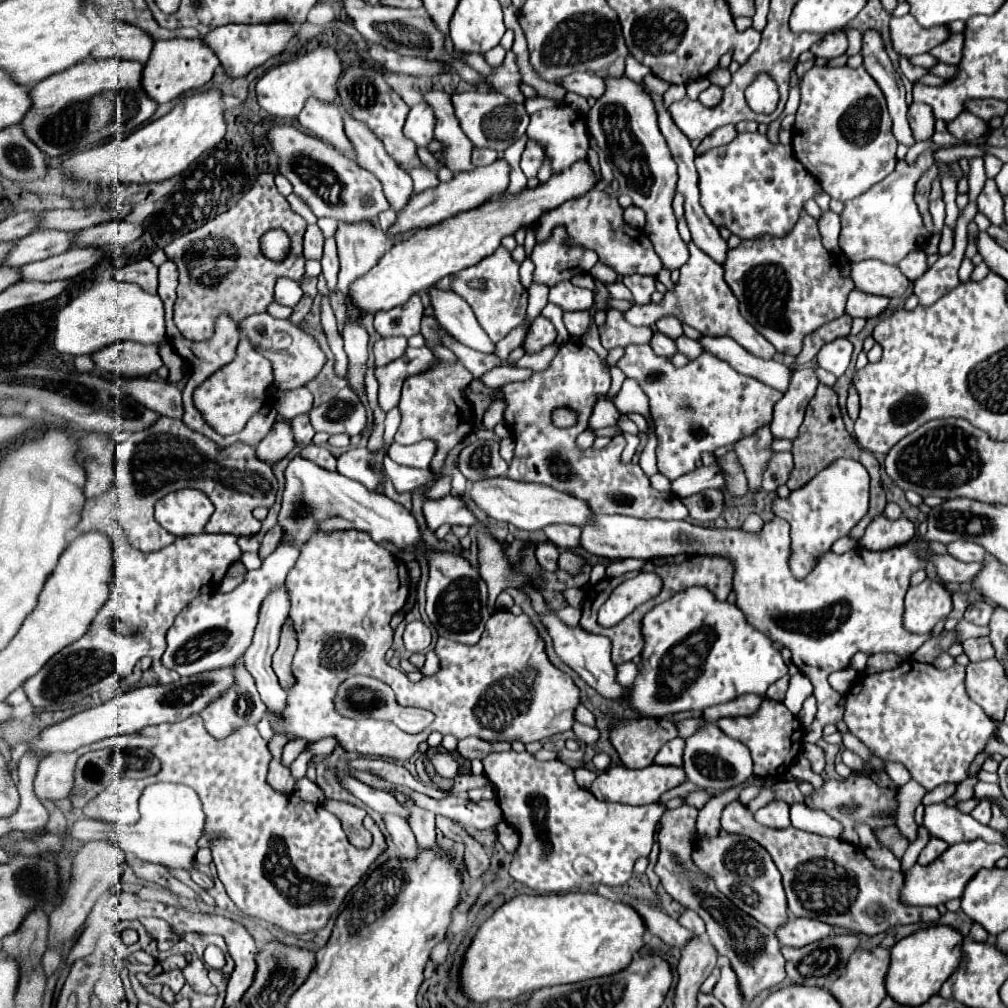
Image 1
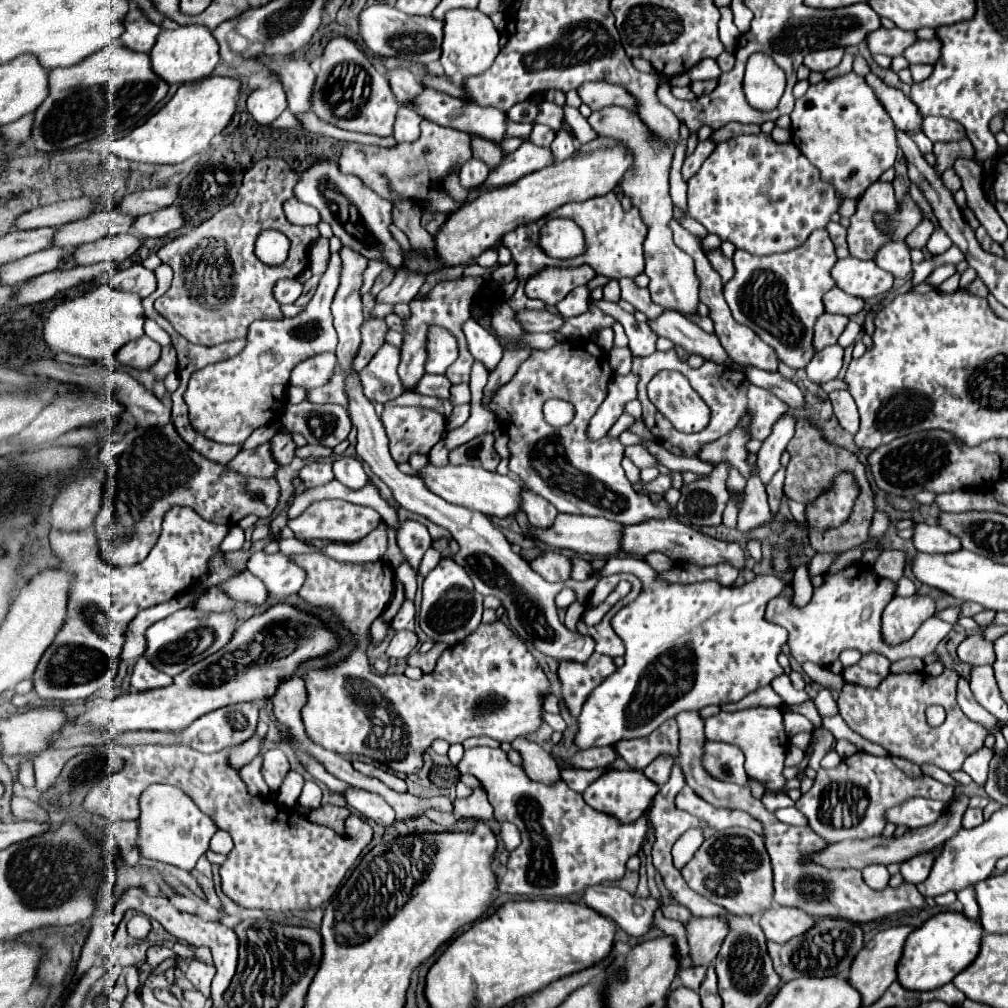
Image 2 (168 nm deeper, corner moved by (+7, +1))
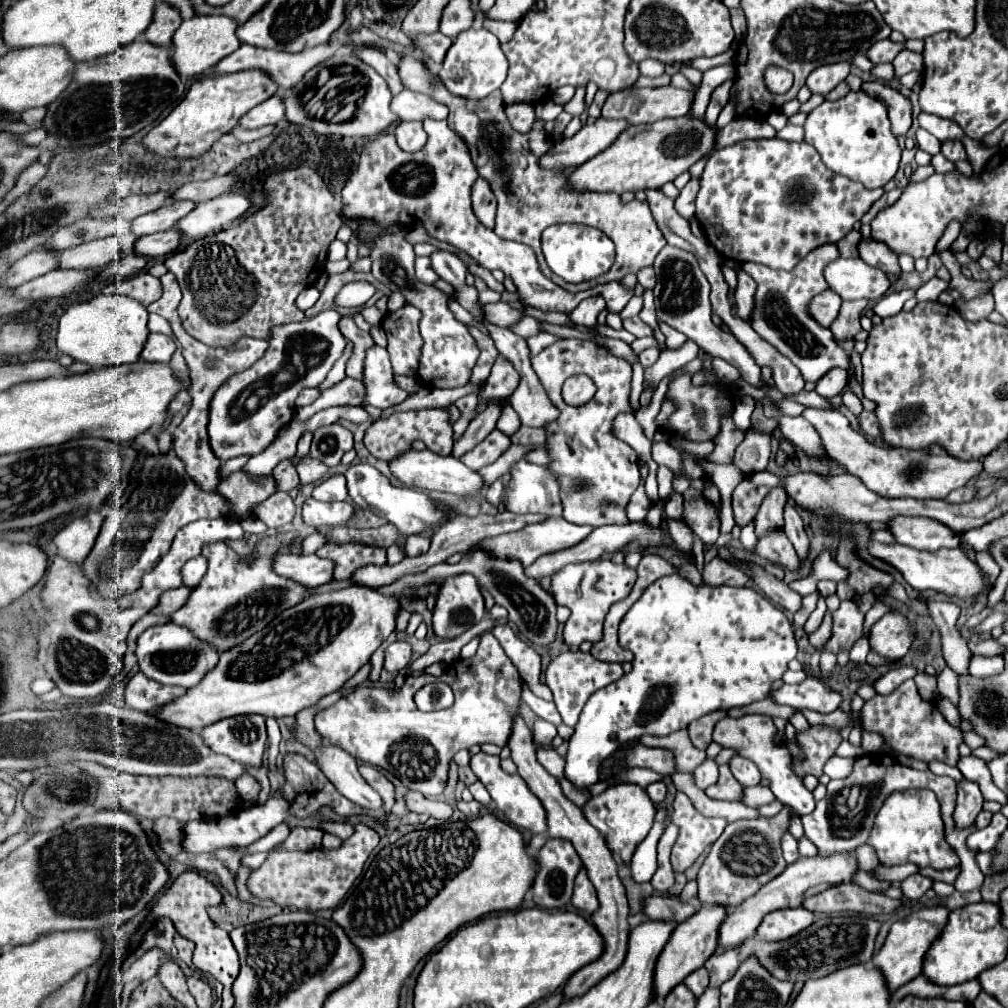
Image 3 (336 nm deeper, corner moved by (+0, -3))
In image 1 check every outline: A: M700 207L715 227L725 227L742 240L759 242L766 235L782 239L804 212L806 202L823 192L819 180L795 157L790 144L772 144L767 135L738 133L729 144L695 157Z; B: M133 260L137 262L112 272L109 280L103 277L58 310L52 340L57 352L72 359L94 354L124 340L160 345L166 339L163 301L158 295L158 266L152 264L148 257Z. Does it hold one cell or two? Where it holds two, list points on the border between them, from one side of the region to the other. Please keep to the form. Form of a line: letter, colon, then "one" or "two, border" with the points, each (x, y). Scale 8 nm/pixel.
A: one
B: two, border (111, 275), (119, 281), (136, 283), (150, 293), (157, 295)

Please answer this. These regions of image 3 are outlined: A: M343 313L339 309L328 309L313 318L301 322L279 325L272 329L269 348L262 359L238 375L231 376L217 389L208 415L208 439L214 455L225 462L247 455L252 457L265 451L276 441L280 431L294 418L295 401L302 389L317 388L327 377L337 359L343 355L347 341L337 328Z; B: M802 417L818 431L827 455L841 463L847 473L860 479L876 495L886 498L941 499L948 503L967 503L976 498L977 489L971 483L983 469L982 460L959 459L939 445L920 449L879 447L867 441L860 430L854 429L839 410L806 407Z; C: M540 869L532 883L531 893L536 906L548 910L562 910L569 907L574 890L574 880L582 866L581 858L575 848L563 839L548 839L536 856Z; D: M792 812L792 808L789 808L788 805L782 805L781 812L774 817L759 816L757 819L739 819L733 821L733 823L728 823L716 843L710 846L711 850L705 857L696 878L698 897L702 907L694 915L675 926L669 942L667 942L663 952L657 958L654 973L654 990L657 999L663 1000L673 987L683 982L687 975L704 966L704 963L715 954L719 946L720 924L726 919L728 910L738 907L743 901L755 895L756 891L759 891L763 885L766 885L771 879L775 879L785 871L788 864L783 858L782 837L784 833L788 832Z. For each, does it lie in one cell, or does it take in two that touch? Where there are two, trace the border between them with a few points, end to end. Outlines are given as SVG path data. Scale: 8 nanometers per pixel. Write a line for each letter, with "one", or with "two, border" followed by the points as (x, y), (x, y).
A: one
B: two, border (970, 484), (959, 486), (945, 499)
C: one
D: two, border (702, 906), (704, 904), (714, 904), (729, 908)

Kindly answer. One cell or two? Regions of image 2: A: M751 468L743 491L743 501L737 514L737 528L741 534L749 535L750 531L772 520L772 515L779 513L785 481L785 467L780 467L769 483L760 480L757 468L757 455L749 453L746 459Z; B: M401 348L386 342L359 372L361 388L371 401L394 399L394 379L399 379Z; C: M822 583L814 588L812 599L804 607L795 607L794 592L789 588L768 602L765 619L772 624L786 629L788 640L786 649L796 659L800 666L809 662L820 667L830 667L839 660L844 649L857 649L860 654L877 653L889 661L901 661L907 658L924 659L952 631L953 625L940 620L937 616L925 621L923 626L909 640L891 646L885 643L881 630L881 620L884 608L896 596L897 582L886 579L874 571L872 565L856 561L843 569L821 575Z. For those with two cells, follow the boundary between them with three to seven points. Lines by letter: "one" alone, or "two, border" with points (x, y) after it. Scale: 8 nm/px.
A: two, border (765, 484), (765, 495), (772, 514)
B: one
C: one

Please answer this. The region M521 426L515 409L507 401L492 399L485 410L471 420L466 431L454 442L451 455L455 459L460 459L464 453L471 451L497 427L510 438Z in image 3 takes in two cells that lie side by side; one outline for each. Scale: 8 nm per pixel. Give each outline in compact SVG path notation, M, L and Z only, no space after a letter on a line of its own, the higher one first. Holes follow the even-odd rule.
M492 399L492 402L498 402L501 404L501 416L498 419L498 429L502 431L503 434L508 435L509 438L518 431L519 427L522 426L520 423L518 415L516 415L515 409L509 405L507 401Z
M488 402L488 406L481 413L471 420L466 431L454 442L451 455L460 459L464 453L468 453L474 447L486 439L491 431L498 426L498 419L501 416L501 404Z

